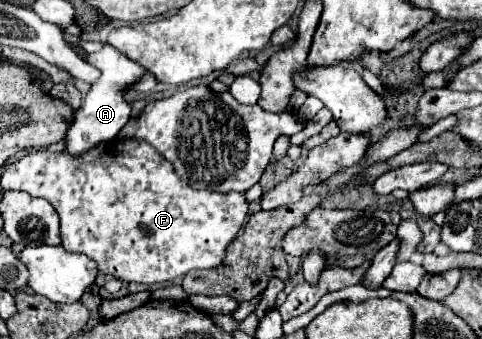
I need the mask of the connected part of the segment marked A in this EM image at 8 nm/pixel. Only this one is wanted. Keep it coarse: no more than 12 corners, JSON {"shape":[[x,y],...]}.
{"shape":[[106,44],[86,60],[92,84],[66,134],[82,154],[132,118],[126,90],[146,70]]}

